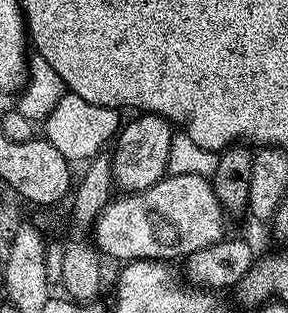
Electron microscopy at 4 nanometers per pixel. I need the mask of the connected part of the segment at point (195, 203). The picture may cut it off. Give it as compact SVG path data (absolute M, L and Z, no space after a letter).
M170 173L156 184L137 194L117 196L108 202L91 226L91 238L98 251L106 259L118 258L118 263L138 262L140 258L154 260L185 260L189 254L215 245L226 237L227 215L215 196L213 183L203 175L179 175Z

